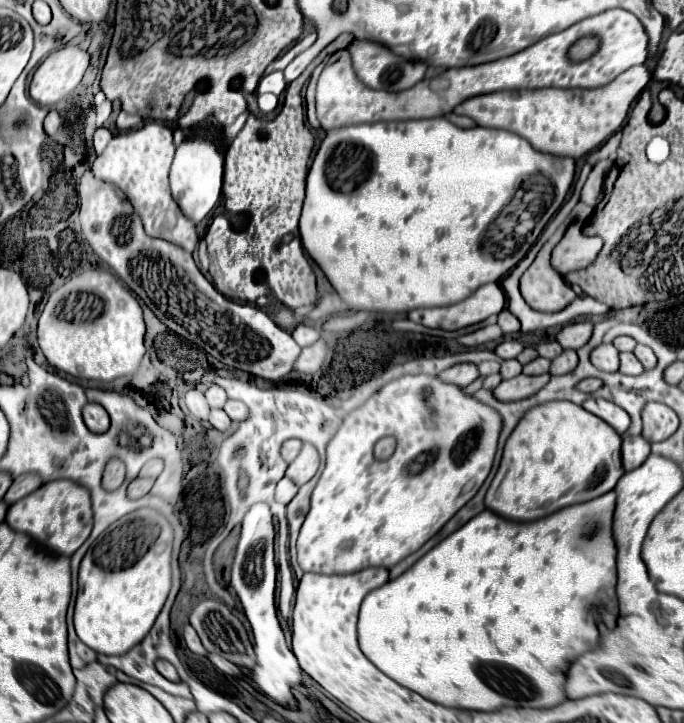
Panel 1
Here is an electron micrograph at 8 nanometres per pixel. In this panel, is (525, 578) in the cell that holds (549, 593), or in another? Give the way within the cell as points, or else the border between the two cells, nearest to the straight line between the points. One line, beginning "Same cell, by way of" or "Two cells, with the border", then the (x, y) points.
Same cell, by way of (539, 582)

